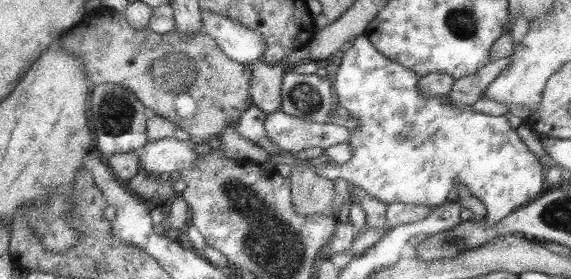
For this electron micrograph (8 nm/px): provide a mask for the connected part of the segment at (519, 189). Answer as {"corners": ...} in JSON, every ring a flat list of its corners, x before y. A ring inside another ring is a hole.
{"corners":[[363,34,351,42,335,73,333,93,339,107,357,120,357,126,350,130,345,143,352,151,351,157,331,169,328,173,331,178,341,177,381,203,404,203,429,209,452,201,456,191,454,185,461,183,485,205,486,214,481,220,488,227,541,194,545,169,523,145,505,116,475,113,467,105,451,102,448,95,426,97,419,92,418,77,410,69,379,53]]}

